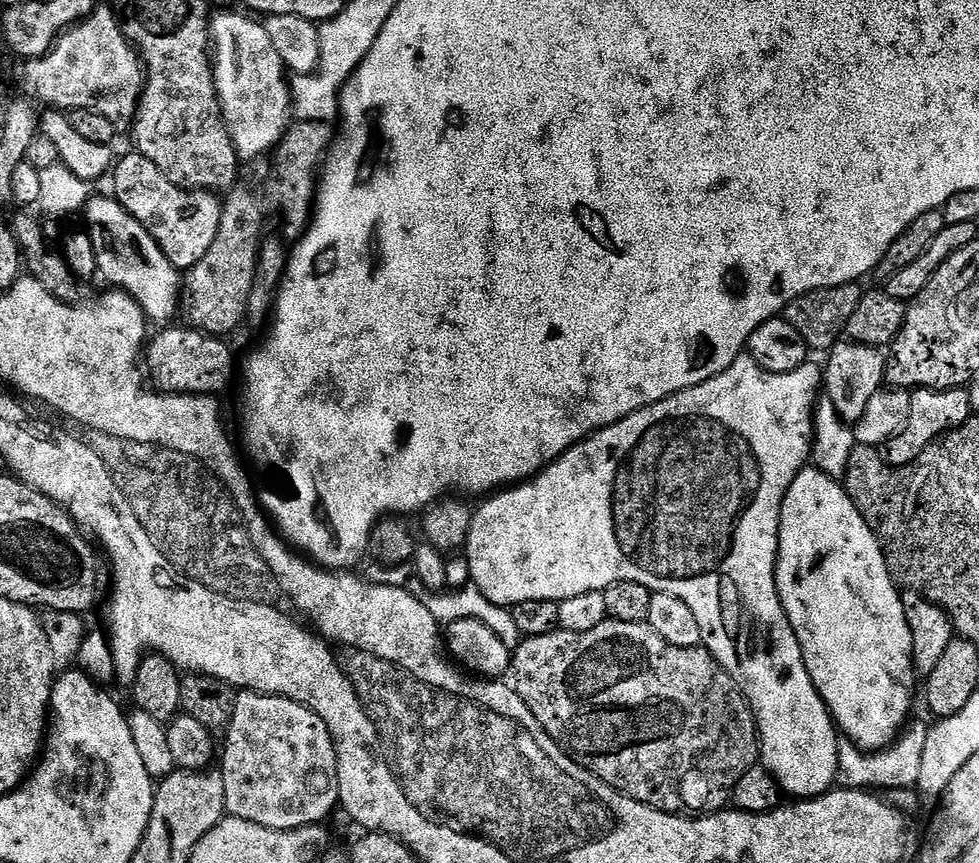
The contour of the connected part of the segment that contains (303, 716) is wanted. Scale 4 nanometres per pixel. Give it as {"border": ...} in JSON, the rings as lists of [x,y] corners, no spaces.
{"border":[[[247,690],[241,691],[236,697],[233,718],[228,724],[226,735],[228,735],[228,737],[226,737],[225,740],[222,740],[222,760],[224,756],[224,768],[222,767],[222,775],[224,778],[224,785],[226,786],[226,806],[224,807],[224,810],[227,815],[237,816],[238,818],[246,818],[246,822],[254,822],[258,826],[266,826],[270,830],[282,830],[285,832],[286,830],[294,830],[295,828],[307,828],[309,824],[323,825],[325,823],[324,819],[326,819],[332,811],[337,811],[340,791],[338,790],[338,758],[336,757],[336,747],[334,746],[332,735],[326,726],[326,722],[322,722],[322,718],[318,718],[318,714],[314,714],[312,711],[310,711],[310,709],[307,708],[306,705],[299,704],[293,700],[288,700],[284,696],[269,696],[262,692],[250,692]]]}

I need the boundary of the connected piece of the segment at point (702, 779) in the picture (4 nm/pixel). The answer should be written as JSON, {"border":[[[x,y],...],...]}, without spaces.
{"border":[[[605,619],[586,633],[557,630],[521,639],[512,654],[511,676],[510,686],[520,695],[522,702],[526,702],[534,718],[538,718],[538,722],[544,727],[546,734],[550,734],[557,748],[562,749],[573,762],[588,769],[589,773],[615,788],[617,792],[623,792],[638,802],[658,809],[659,812],[711,814],[727,809],[732,799],[732,788],[738,778],[742,778],[746,770],[757,767],[760,760],[760,734],[756,730],[756,716],[744,693],[732,681],[732,675],[709,654],[707,648],[670,646],[670,642],[666,642],[666,638],[662,638],[662,634],[658,634],[647,622],[639,624]]]}

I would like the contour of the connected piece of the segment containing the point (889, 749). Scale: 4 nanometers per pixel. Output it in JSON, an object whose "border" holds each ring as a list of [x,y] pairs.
{"border":[[[909,723],[891,744],[879,750],[865,750],[851,742],[841,743],[839,779],[847,787],[861,790],[911,789],[915,786],[922,766],[922,753],[926,751],[929,725],[911,724]]]}

